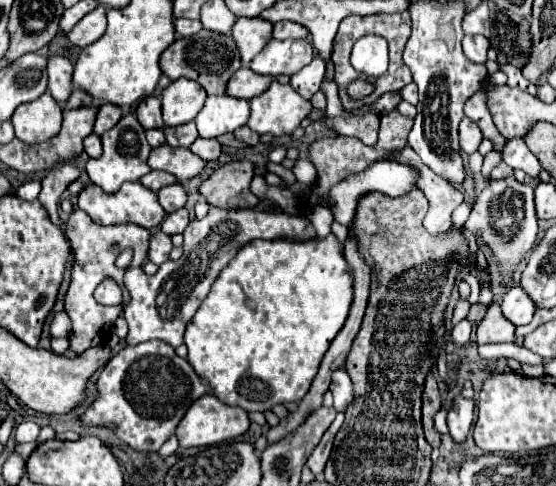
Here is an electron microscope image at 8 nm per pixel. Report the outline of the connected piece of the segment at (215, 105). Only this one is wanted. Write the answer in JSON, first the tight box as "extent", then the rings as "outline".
{"extent":[196,95,250,137],"outline":[[[230,95],[208,97],[202,111],[196,117],[200,137],[220,137],[232,133],[248,123],[250,105],[246,99],[236,99]]]}

